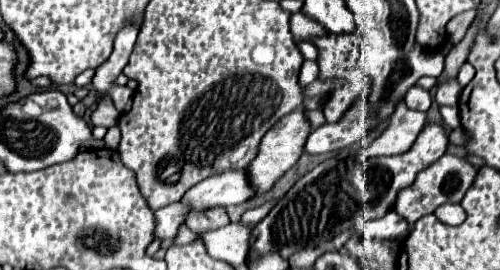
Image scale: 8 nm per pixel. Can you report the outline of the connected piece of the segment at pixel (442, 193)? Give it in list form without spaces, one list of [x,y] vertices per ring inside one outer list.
[[[444,154],[444,156],[442,156],[440,160],[436,160],[430,168],[426,168],[424,172],[420,172],[418,178],[416,178],[416,182],[414,182],[410,188],[404,188],[404,190],[398,194],[398,200],[396,200],[396,204],[394,204],[394,210],[396,210],[400,216],[404,216],[409,224],[408,234],[402,239],[405,239],[414,229],[414,222],[416,222],[418,218],[422,218],[422,216],[426,216],[426,214],[432,214],[438,206],[442,206],[442,204],[446,204],[446,202],[458,204],[458,202],[464,198],[464,194],[466,194],[466,190],[470,188],[470,184],[474,182],[474,178],[476,178],[476,168],[474,168],[472,164],[468,164],[468,162],[464,162],[462,158],[452,156],[452,154]]]

